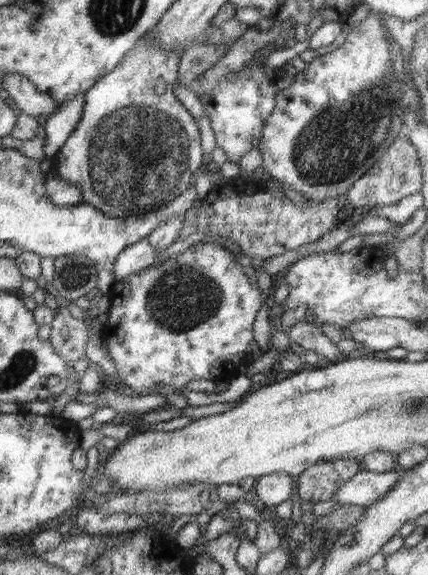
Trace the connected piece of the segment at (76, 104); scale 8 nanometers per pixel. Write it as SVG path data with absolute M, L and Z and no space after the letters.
M78 93L76 97L68 99L62 108L46 120L42 132L44 138L44 152L46 159L52 159L58 150L66 143L71 133L78 126L84 108L85 93Z

